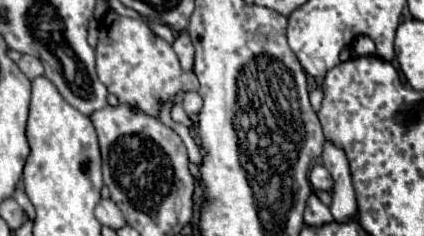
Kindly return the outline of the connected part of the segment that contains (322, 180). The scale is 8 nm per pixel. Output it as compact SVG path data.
M315 164L309 172L309 182L313 190L331 190L331 174L327 172L325 166Z

